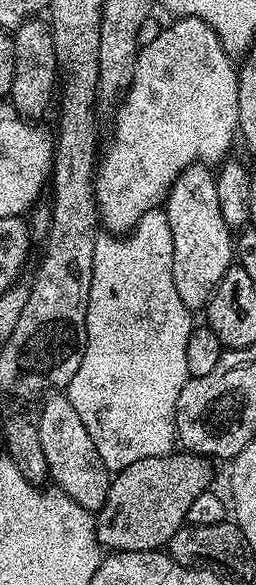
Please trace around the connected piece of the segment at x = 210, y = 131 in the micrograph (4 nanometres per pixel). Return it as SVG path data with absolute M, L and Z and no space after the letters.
M178 17L151 44L138 49L124 94L113 118L113 146L102 154L100 151L93 180L93 199L97 201L100 225L118 236L129 233L147 211L160 207L175 179L189 166L226 161L225 153L232 148L233 138L235 142L239 120L234 59L226 53L213 29L198 18Z

